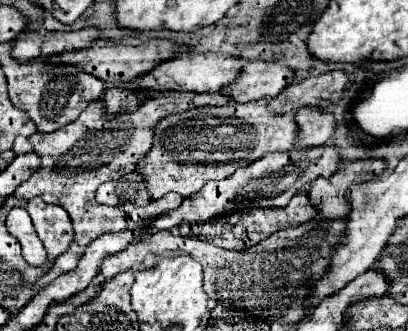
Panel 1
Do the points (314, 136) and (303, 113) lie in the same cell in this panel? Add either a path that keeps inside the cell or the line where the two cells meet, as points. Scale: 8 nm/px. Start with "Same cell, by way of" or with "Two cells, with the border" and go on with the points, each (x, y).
Same cell, by way of (315, 123)

